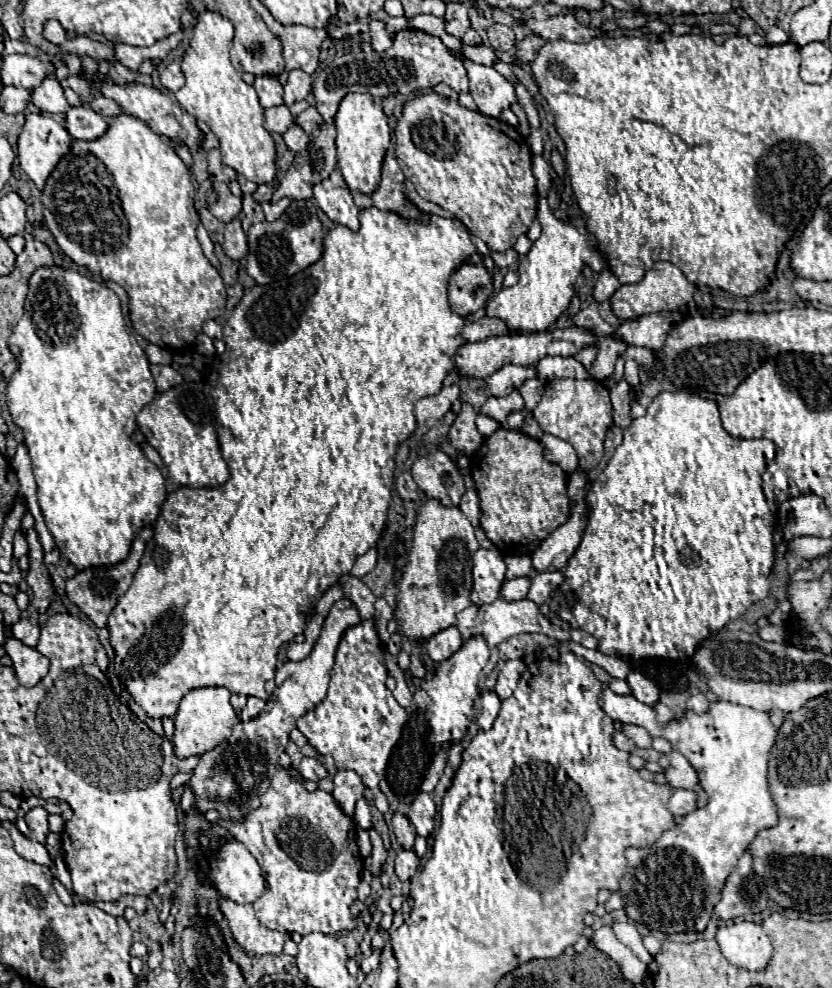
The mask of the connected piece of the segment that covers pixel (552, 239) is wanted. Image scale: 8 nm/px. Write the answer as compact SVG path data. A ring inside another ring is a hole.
M538 203L538 221L542 225L542 235L520 259L518 283L512 287L504 287L496 295L492 295L486 307L488 317L502 319L506 327L514 333L546 331L568 309L574 295L574 283L582 273L584 265L590 265L590 269L596 273L604 269L602 253L594 249L584 239L584 235L576 231L574 225L556 219L546 203Z

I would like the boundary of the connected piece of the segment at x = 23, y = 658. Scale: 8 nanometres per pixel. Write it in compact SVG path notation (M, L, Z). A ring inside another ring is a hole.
M8 637L4 649L12 657L12 667L16 671L16 677L24 687L34 687L48 673L50 661L34 647L28 647L18 639Z

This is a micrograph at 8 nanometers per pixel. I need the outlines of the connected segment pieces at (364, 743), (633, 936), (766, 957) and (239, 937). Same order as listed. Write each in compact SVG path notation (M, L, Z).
M352 575L340 577L340 585L344 587L344 597L356 605L362 621L344 633L336 651L328 695L314 711L308 711L298 719L298 729L320 755L332 755L338 769L356 771L364 787L374 789L386 773L388 757L402 735L408 713L386 687L388 671L384 665L384 647L372 621L376 601L374 593Z
M614 923L612 929L614 929L618 941L624 943L626 947L630 947L632 953L634 953L640 961L644 961L644 963L650 963L650 961L652 961L652 955L644 949L642 937L640 937L640 933L638 933L638 929L636 929L634 923Z
M738 921L720 927L716 933L716 941L722 955L740 969L762 971L772 957L770 939L758 923Z
M226 899L220 909L230 923L234 939L244 947L246 953L250 953L250 955L266 955L266 953L278 955L278 953L282 953L284 935L280 931L272 931L272 929L264 927L258 921L250 903L238 905L238 903Z

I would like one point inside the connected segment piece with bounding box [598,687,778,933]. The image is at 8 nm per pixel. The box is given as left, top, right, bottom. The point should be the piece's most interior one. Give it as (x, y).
(672, 886)

